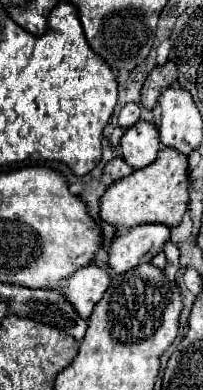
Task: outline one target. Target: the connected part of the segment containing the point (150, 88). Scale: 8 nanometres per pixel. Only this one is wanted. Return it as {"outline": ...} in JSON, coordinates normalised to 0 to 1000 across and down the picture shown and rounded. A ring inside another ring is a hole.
{"outline":[[[823,156],[813,167],[773,167],[744,192],[724,197],[724,208],[704,213],[704,228],[695,228],[695,269],[714,279],[754,279],[773,269],[773,254],[793,244],[803,228],[823,228],[833,218],[852,218],[872,208],[872,167],[852,156]]]}

